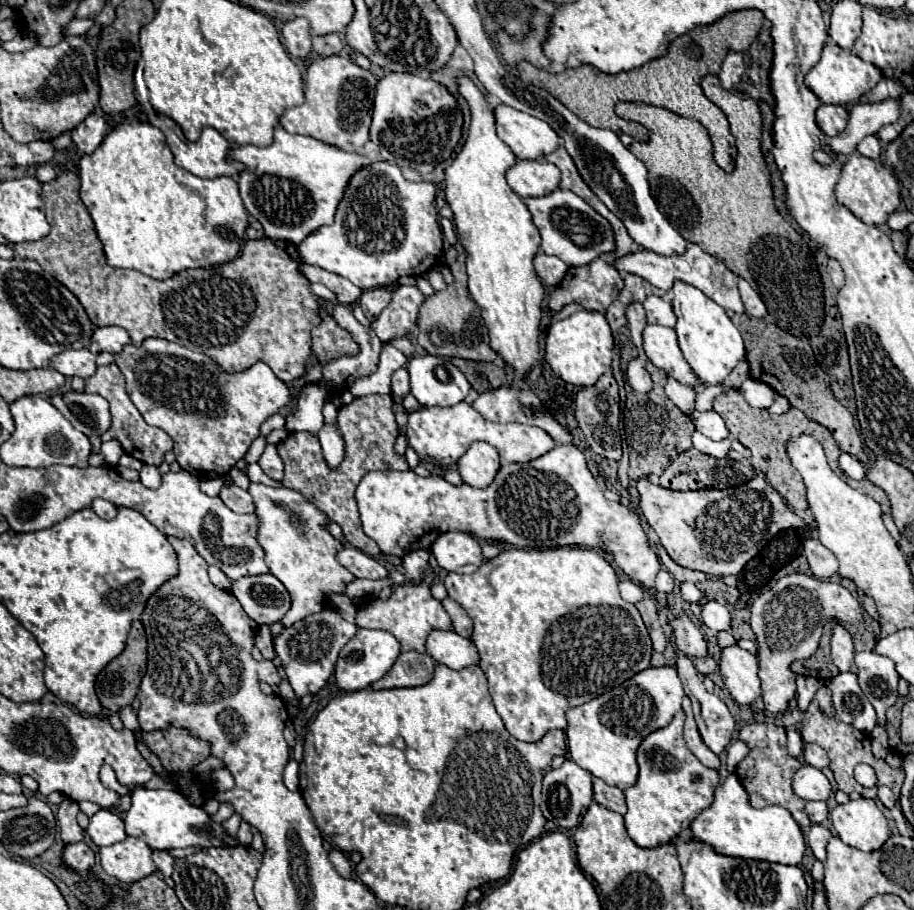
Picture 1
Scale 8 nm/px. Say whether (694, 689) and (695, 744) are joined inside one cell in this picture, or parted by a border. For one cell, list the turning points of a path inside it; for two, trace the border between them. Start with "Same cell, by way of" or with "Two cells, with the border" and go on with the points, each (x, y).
Two cells, with the border (685, 696), (691, 700), (692, 712), (705, 745), (715, 755), (719, 756)

